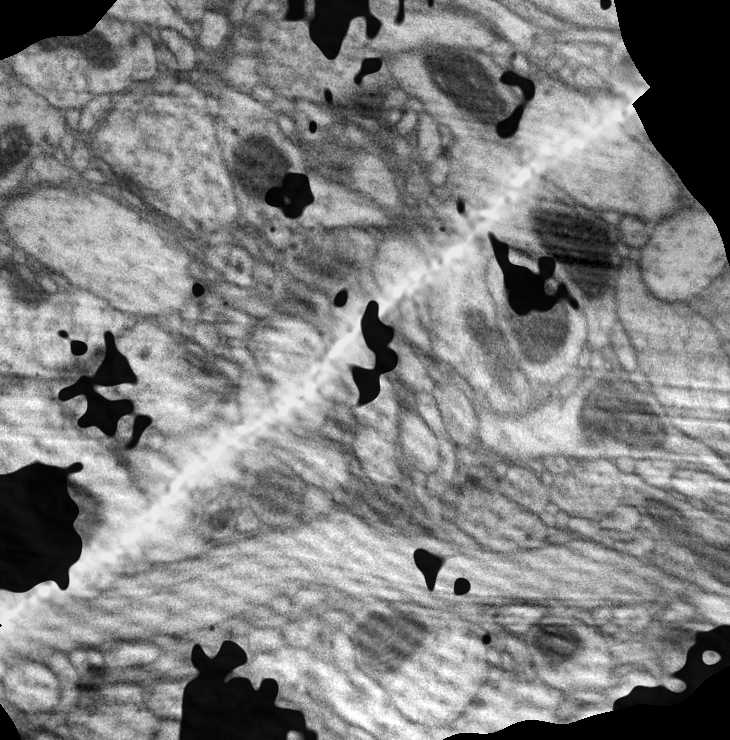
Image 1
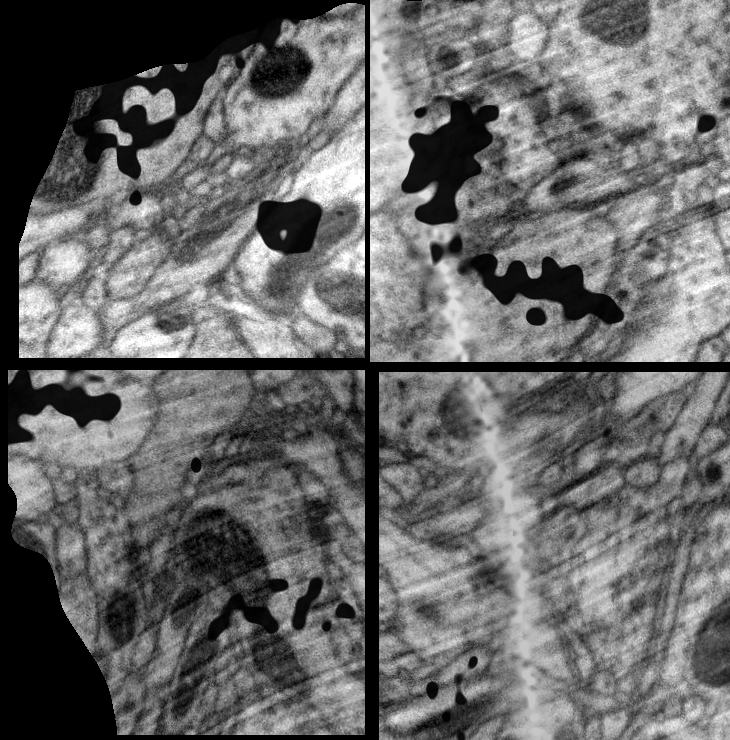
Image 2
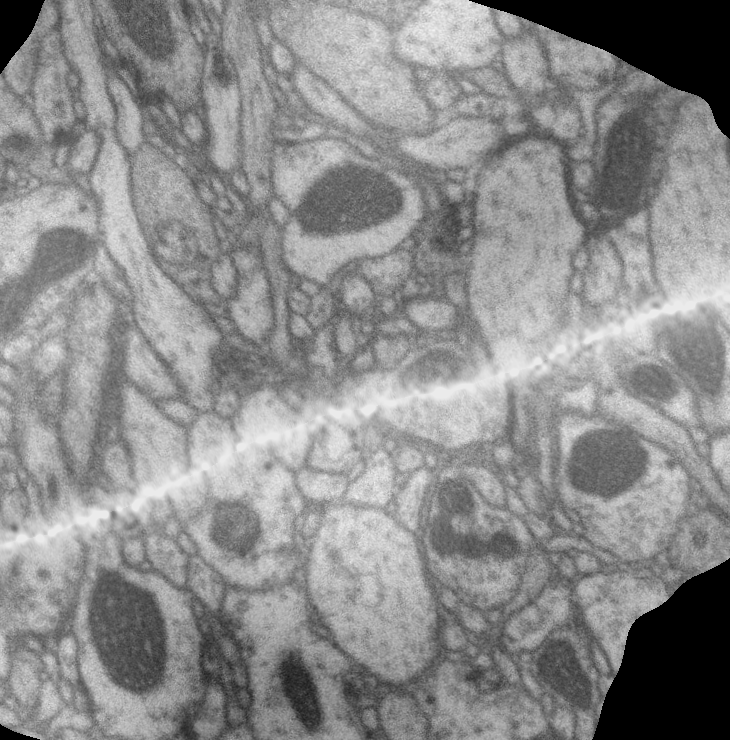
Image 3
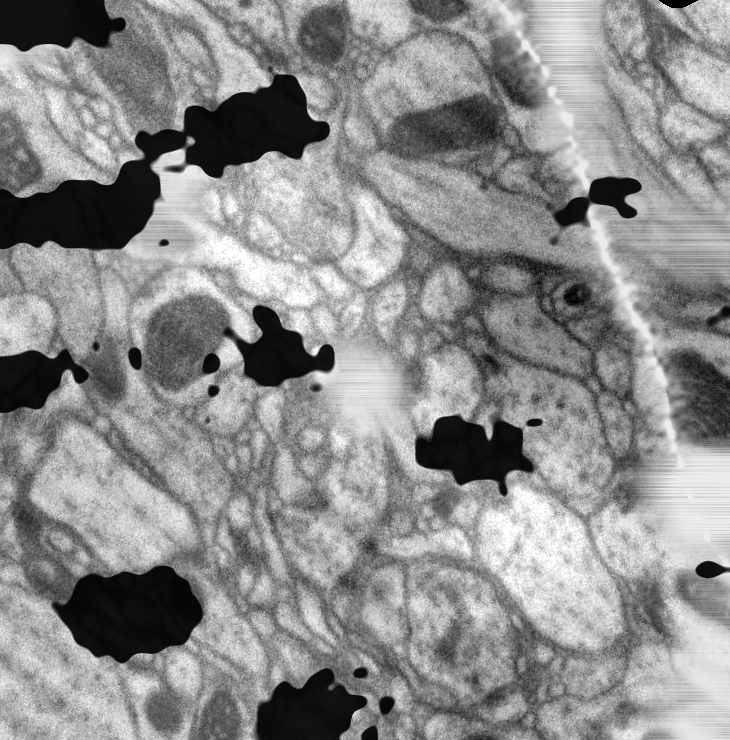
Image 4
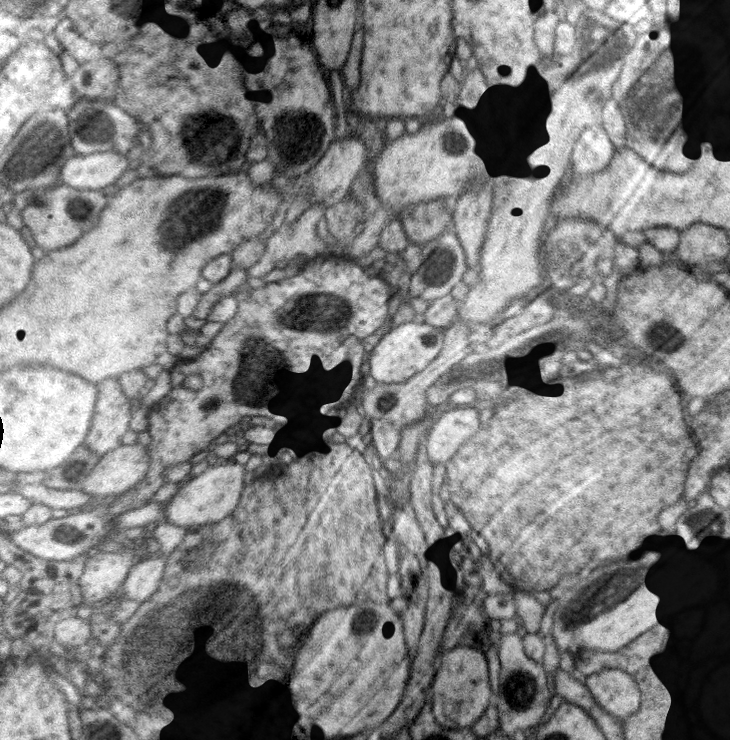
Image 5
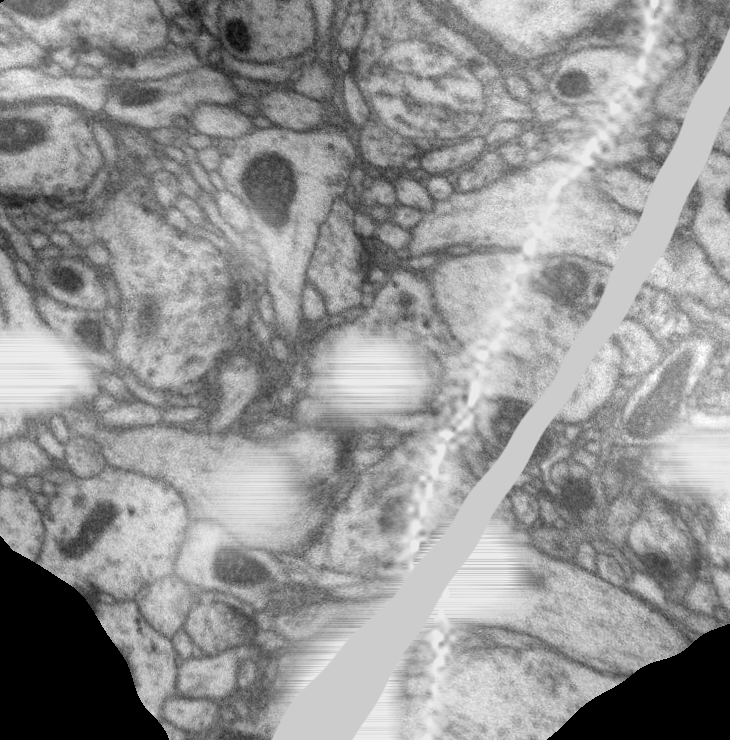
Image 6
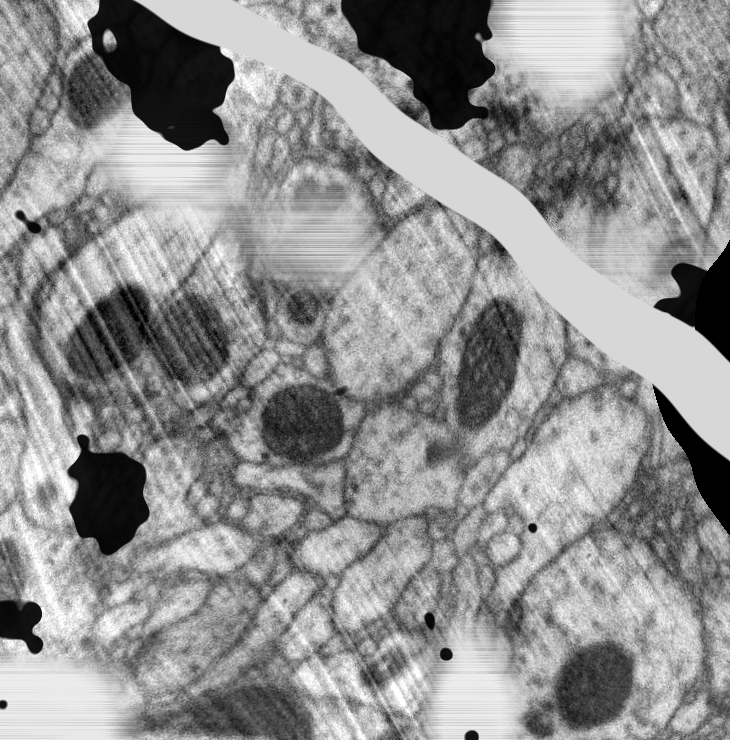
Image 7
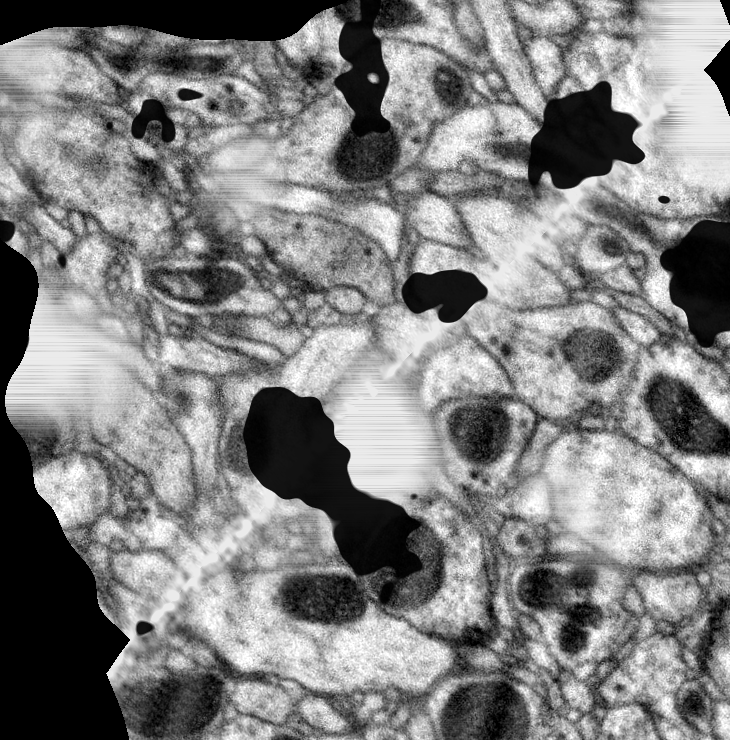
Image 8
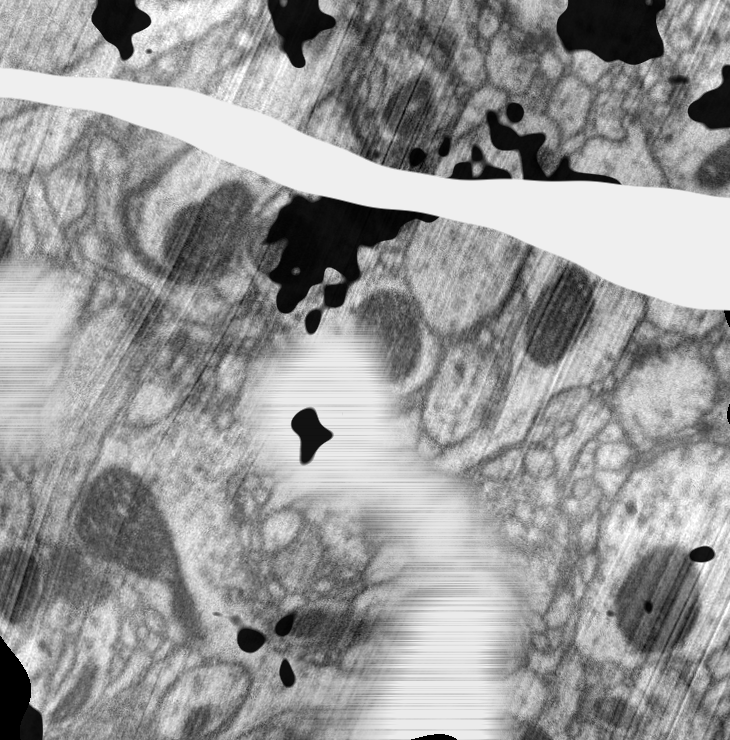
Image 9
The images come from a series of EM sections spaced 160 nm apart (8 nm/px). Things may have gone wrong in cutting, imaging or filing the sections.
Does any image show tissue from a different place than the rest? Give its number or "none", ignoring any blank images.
5

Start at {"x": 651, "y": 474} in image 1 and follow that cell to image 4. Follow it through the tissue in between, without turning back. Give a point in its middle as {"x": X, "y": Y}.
{"x": 98, "y": 148}

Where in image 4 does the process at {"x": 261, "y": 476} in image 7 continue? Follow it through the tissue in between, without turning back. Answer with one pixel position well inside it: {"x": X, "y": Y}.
{"x": 443, "y": 390}

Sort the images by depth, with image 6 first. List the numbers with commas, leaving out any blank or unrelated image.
6, 2, 9, 7, 8, 3, 4, 1

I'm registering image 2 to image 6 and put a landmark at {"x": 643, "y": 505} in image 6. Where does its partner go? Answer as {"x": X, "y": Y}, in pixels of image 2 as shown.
{"x": 510, "y": 134}

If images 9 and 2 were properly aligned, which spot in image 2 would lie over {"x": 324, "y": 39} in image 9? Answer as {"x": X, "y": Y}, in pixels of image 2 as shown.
{"x": 386, "y": 147}

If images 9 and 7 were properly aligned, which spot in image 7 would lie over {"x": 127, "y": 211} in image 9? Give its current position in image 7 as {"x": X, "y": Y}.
{"x": 41, "y": 303}

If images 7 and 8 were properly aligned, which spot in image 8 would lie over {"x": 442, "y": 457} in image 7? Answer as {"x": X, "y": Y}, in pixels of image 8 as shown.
{"x": 587, "y": 350}

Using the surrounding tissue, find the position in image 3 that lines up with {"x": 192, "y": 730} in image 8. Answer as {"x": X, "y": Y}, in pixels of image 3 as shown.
{"x": 649, "y": 187}

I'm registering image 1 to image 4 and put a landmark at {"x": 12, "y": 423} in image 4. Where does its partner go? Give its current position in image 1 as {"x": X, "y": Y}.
{"x": 660, "y": 173}

